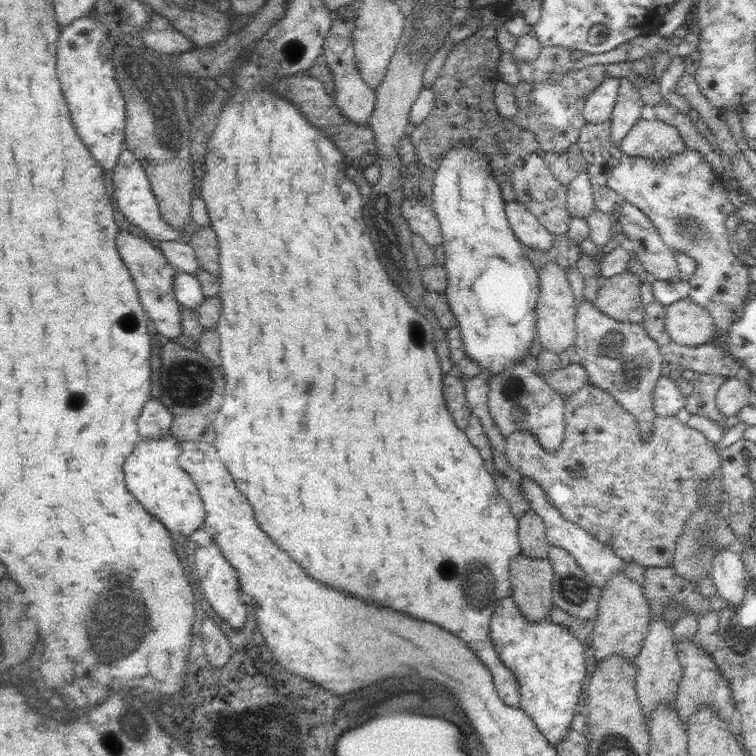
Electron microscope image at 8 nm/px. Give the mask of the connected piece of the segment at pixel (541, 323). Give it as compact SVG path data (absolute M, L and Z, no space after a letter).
M547 262L545 268L539 266L539 298L537 298L537 308L535 308L535 322L537 322L537 338L543 350L563 354L571 346L575 346L577 332L575 332L575 312L577 312L577 302L573 298L573 292L565 280L565 272L559 264Z

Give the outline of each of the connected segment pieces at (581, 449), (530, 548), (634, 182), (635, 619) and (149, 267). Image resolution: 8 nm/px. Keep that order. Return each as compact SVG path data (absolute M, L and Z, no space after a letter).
M589 378L577 394L561 396L565 406L561 448L549 454L537 444L531 432L513 432L509 438L505 438L507 464L521 476L537 482L545 492L549 504L557 508L565 520L575 522L591 536L595 536L601 544L611 546L625 564L633 562L645 568L669 568L675 554L675 542L679 540L685 522L699 508L699 484L711 478L713 472L721 470L721 452L715 452L715 444L709 444L709 440L701 436L701 432L695 432L693 428L689 428L689 424L681 424L675 416L657 416L649 432L649 442L641 440L635 418L627 410L623 410L619 402L605 390L597 388Z
M533 510L525 512L519 518L519 546L523 556L527 558L547 558L549 556L549 542L545 536L545 524L541 516Z
M685 148L683 154L675 156L675 158L665 158L665 160L645 160L639 156L629 156L629 154L621 154L619 164L611 170L609 178L607 178L607 186L619 194L621 202L631 202L633 206L637 206L651 222L653 228L657 230L659 238L673 250L679 250L683 254L687 254L689 258L695 260L695 272L689 280L689 300L693 300L695 304L699 304L701 308L705 308L713 322L715 322L715 332L723 334L723 342L729 338L729 328L733 324L733 314L737 310L741 310L741 306L747 302L745 294L749 292L749 284L751 284L751 276L749 270L743 266L743 262L739 262L739 258L731 252L729 246L729 236L725 230L727 218L733 218L737 208L729 202L727 192L723 190L723 178L719 174L715 174L711 170L711 164L707 164L707 160L691 148Z
M623 572L607 580L607 588L601 588L601 600L597 604L597 618L589 624L591 628L591 652L595 660L609 660L613 654L623 654L631 664L639 656L643 638L649 630L649 602L643 586L637 586Z
M127 230L117 232L115 246L117 246L119 256L121 256L123 264L127 266L133 282L135 282L137 298L139 298L147 318L153 322L157 334L165 336L167 340L177 340L179 342L183 338L183 330L181 330L181 306L175 300L175 290L173 290L173 278L175 278L177 270L163 256L163 252L157 248L157 244L153 244L147 238L145 240L135 238Z

